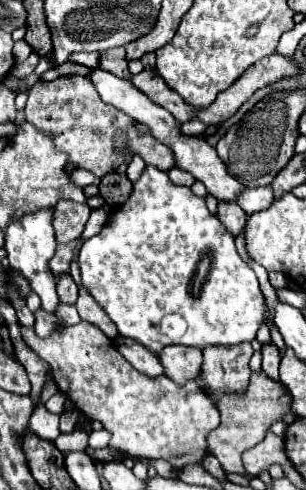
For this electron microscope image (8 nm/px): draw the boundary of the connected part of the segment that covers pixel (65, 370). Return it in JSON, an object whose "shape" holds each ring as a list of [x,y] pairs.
{"shape":[[[86,320],[76,326],[62,326],[50,338],[40,338],[32,326],[20,326],[20,332],[24,342],[48,362],[54,382],[72,404],[88,420],[100,420],[112,432],[110,446],[132,458],[168,460],[174,470],[202,462],[208,454],[204,438],[220,424],[220,414],[196,380],[178,386],[164,374],[160,378],[140,374],[116,350],[114,340]]]}

